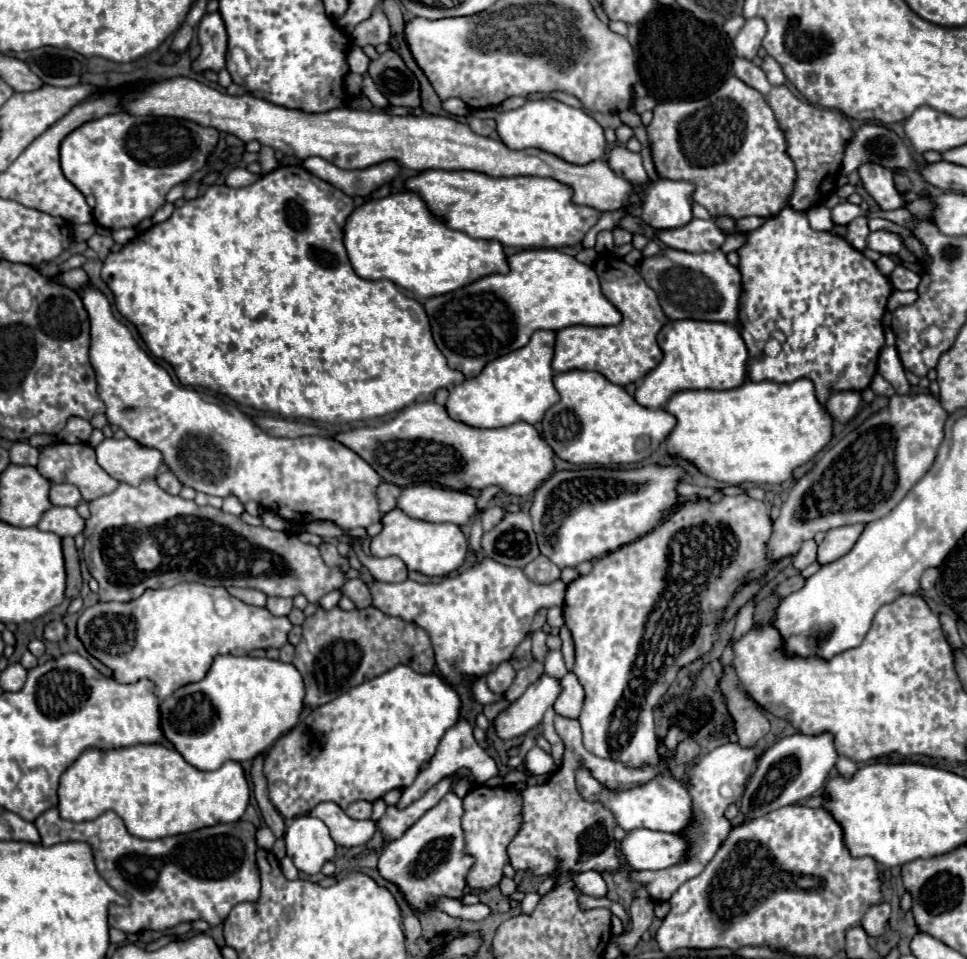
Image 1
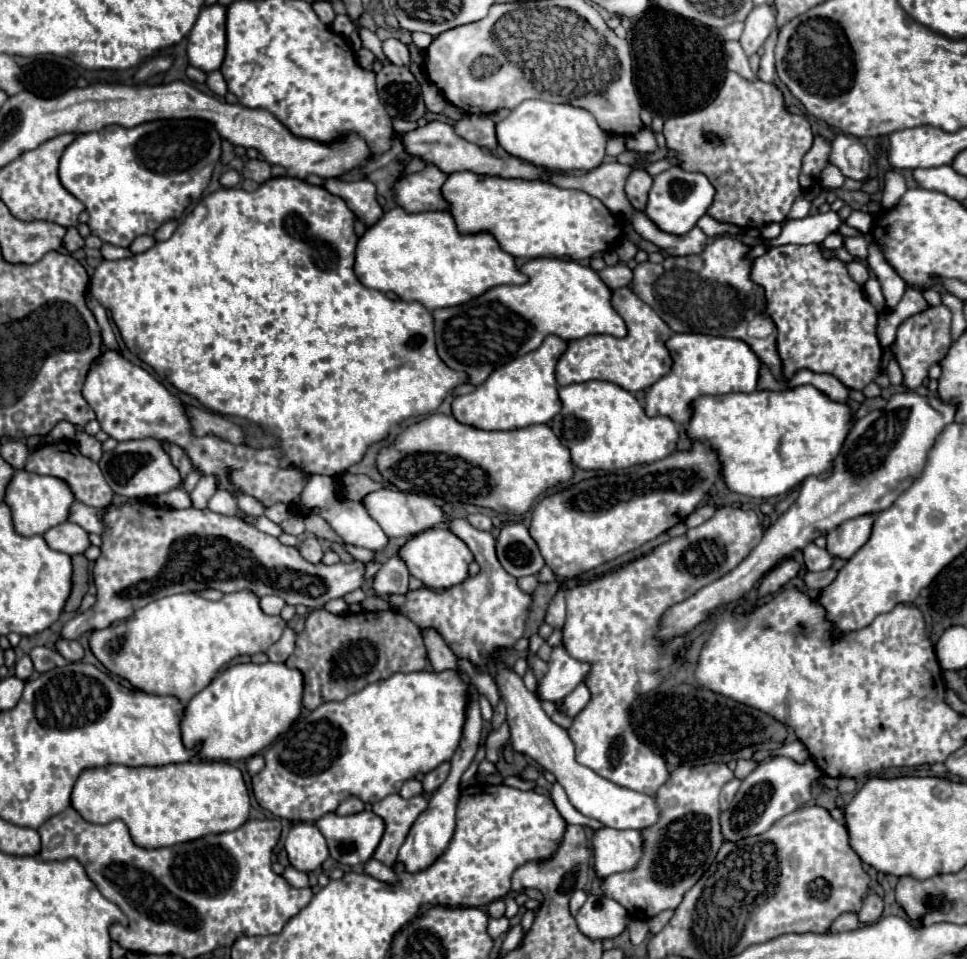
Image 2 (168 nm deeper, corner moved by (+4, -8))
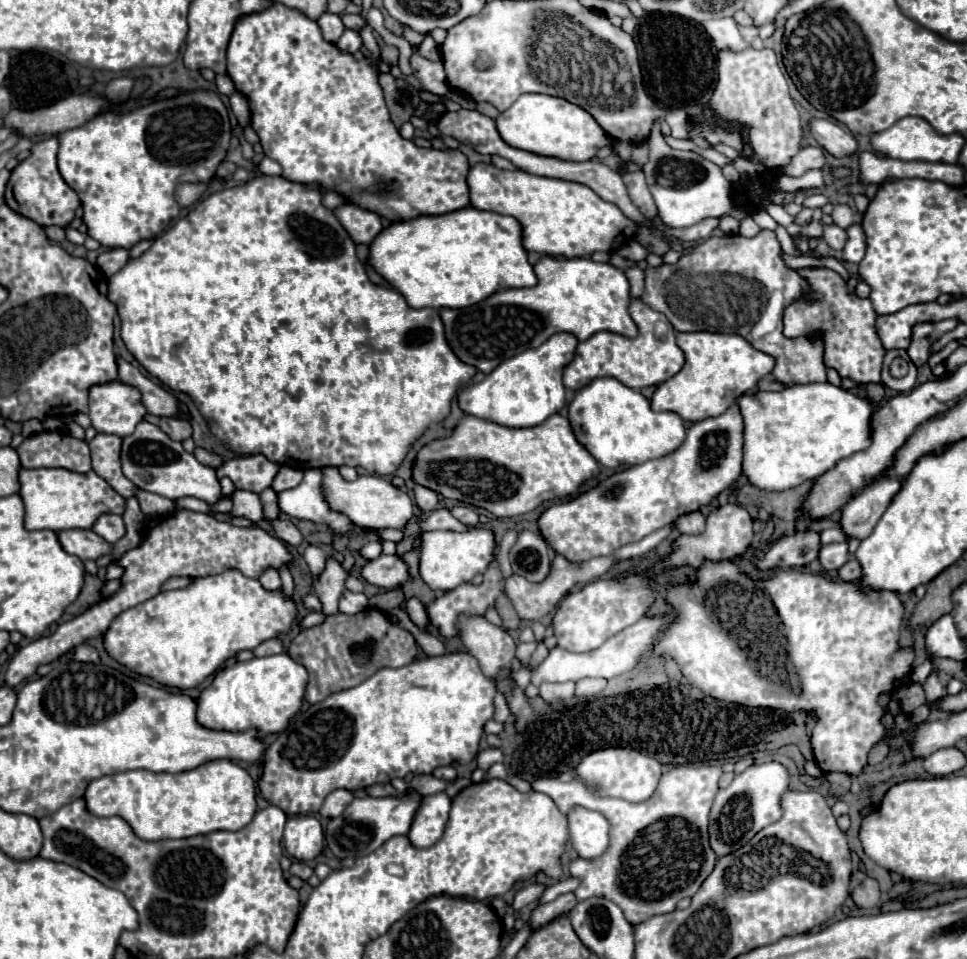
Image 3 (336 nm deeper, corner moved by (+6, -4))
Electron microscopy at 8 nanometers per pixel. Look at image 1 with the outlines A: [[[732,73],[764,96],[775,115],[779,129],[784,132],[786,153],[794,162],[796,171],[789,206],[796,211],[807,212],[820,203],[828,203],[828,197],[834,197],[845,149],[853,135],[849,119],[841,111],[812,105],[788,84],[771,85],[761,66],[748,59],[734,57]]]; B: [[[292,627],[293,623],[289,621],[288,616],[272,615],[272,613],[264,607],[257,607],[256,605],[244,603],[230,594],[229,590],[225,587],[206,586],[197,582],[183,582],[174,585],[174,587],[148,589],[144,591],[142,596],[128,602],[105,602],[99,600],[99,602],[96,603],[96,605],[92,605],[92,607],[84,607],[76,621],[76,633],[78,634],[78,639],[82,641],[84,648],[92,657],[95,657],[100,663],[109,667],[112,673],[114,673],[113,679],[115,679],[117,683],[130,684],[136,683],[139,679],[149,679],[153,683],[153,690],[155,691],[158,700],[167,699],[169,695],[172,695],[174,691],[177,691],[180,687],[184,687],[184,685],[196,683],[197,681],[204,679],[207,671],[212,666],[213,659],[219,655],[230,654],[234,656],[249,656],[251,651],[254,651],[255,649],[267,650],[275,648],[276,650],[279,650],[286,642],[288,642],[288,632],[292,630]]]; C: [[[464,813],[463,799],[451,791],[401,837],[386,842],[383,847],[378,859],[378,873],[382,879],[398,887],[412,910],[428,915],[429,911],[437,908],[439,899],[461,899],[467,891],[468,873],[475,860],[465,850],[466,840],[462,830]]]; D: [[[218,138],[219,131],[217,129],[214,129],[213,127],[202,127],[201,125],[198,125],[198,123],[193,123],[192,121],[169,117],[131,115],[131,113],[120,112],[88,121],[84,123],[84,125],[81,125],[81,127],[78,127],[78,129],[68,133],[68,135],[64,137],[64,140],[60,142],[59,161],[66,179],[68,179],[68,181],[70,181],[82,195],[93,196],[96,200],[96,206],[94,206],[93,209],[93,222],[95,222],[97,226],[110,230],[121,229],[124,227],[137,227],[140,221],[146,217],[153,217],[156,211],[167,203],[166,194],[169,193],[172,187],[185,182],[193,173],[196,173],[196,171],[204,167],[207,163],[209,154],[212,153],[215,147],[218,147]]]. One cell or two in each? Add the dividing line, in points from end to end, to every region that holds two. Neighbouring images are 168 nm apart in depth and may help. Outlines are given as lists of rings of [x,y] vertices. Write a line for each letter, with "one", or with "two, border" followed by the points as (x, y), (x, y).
A: one
B: one
C: one
D: one

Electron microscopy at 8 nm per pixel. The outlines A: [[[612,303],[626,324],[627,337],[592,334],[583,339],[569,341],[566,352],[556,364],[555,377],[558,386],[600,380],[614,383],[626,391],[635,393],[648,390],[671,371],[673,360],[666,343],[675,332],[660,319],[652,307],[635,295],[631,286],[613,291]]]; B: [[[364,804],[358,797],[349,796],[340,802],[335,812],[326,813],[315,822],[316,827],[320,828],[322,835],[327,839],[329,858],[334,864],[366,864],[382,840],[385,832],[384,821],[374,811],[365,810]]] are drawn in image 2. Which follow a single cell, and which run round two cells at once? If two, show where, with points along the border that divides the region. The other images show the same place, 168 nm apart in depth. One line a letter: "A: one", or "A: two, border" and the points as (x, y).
A: one
B: two, border (365, 810), (342, 815), (335, 812)

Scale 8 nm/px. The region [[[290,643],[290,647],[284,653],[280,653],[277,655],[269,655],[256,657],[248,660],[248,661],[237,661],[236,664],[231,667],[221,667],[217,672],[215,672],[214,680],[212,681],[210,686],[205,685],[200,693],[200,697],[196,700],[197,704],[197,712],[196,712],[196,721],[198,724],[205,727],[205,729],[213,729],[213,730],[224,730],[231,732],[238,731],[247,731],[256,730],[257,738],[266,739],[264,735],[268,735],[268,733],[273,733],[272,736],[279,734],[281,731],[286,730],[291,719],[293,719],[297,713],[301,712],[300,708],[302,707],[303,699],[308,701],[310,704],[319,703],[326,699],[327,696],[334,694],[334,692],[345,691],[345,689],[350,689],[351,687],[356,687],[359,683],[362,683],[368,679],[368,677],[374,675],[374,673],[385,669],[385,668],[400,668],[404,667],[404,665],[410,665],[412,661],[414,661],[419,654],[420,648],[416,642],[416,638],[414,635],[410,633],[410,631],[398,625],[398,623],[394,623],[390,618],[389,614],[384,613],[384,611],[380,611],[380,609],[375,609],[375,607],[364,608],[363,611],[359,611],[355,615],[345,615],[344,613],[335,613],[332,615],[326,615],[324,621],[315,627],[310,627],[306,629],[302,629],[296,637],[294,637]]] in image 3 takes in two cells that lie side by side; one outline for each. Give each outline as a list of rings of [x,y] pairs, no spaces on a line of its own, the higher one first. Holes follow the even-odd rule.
[[[369,606],[355,615],[326,615],[322,623],[302,629],[291,642],[286,653],[308,671],[303,699],[310,704],[319,703],[334,692],[356,687],[382,669],[410,665],[420,651],[410,631],[394,623],[389,614]]]
[[[286,652],[277,655],[256,657],[248,661],[237,661],[231,667],[221,667],[215,672],[214,680],[210,686],[205,685],[196,700],[196,721],[205,729],[224,730],[231,732],[256,730],[257,738],[266,739],[264,735],[273,733],[272,736],[286,730],[291,719],[297,713],[303,703],[303,695],[309,675],[306,667],[291,659]]]

